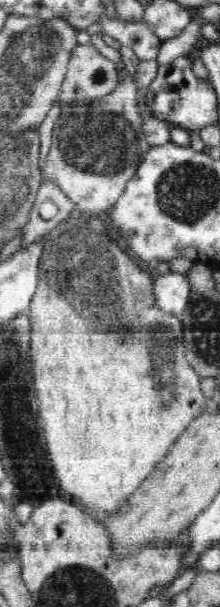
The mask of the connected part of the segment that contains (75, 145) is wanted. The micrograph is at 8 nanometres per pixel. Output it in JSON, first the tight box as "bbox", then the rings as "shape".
{"bbox":[43,68,150,213],"shape":[[[121,68],[121,83],[106,99],[70,104],[53,127],[52,145],[46,159],[43,179],[54,182],[81,213],[107,213],[121,197],[129,181],[135,176],[140,163],[149,154],[150,145],[145,140],[144,99],[138,93],[134,78]]]}

